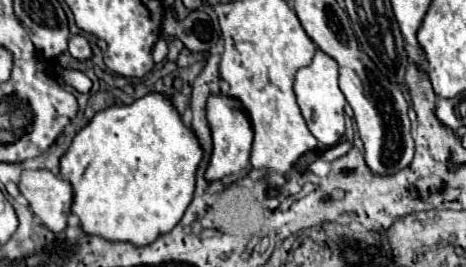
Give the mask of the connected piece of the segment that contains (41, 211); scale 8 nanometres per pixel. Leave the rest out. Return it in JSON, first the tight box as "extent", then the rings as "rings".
{"extent":[18,168,72,232],"rings":[[[44,168],[24,170],[18,188],[46,228],[52,232],[62,232],[66,228],[72,206],[72,186],[68,180]]]}

